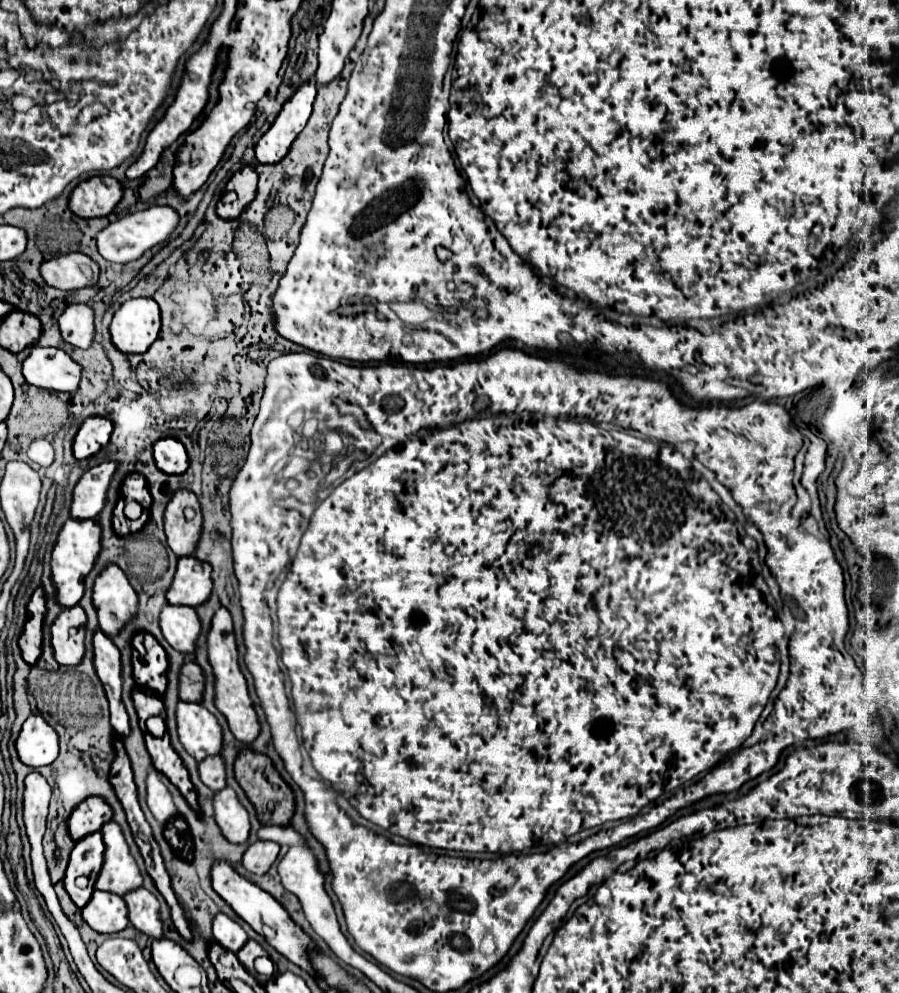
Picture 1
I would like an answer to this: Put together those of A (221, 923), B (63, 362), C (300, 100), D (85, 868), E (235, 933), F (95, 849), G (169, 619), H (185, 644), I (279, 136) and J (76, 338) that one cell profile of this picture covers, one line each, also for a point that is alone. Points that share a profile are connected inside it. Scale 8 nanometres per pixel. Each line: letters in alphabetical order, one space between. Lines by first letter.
A E
B
C I
D F
G H
J

